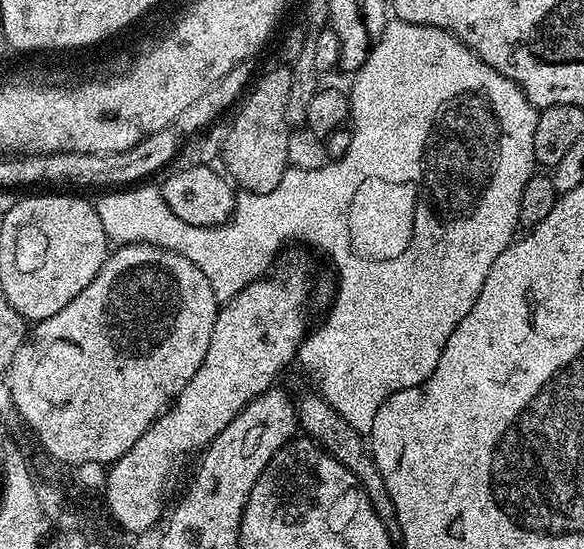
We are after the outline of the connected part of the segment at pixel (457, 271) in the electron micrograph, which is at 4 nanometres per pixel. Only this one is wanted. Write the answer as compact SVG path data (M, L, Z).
M397 18L391 19L382 31L382 35L373 41L368 58L364 66L360 66L353 73L354 85L348 88L350 97L350 120L352 127L351 145L339 160L327 162L319 169L302 169L293 166L287 168L284 178L280 178L280 186L276 190L268 190L268 194L246 192L239 195L234 202L234 213L225 224L218 224L214 228L192 226L188 222L180 222L172 210L164 202L161 191L157 187L127 186L121 190L110 190L96 200L96 207L100 214L100 222L104 222L107 241L115 245L151 244L157 248L167 248L176 254L184 254L188 262L200 266L204 278L212 286L212 294L219 302L229 302L244 286L254 280L261 280L271 271L275 263L274 255L282 248L285 240L303 240L314 248L319 248L328 259L334 263L338 271L338 293L334 296L334 305L326 316L326 321L318 329L311 331L298 349L297 359L310 372L318 375L321 395L335 408L336 413L355 428L358 433L370 434L374 430L376 410L384 406L384 402L392 394L405 388L416 388L425 385L426 379L436 370L440 362L440 354L452 338L452 330L472 310L476 298L480 298L480 286L484 286L484 278L488 278L488 270L492 270L492 262L504 254L509 244L514 243L519 231L518 215L520 214L520 194L524 186L528 186L528 178L535 175L534 151L532 137L536 134L536 122L539 109L524 94L524 90L516 82L512 82L504 74L500 74L488 62L484 62L472 51L467 44L442 28L420 26L412 22L404 22Z

